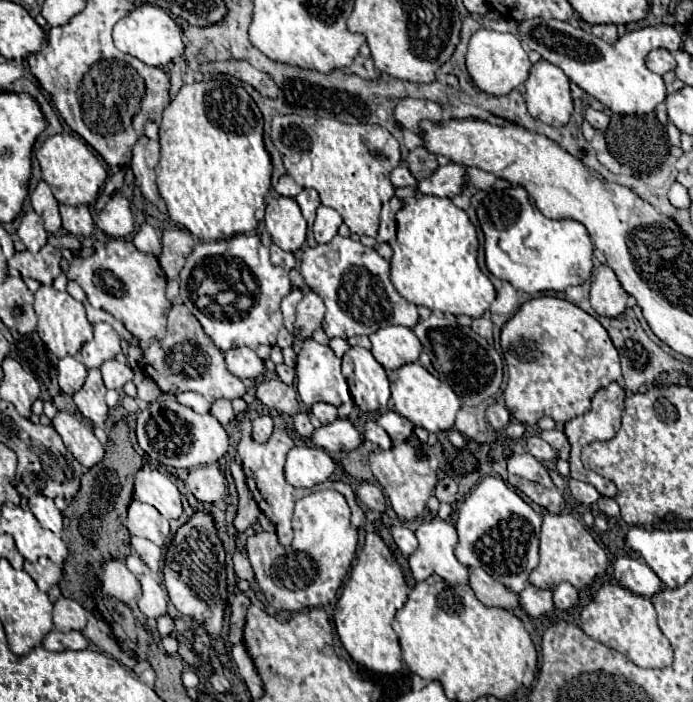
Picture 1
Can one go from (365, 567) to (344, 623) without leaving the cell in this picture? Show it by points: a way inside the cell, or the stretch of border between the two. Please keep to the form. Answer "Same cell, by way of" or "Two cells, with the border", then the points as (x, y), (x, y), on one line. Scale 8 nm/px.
Same cell, by way of (378, 582), (369, 607)

